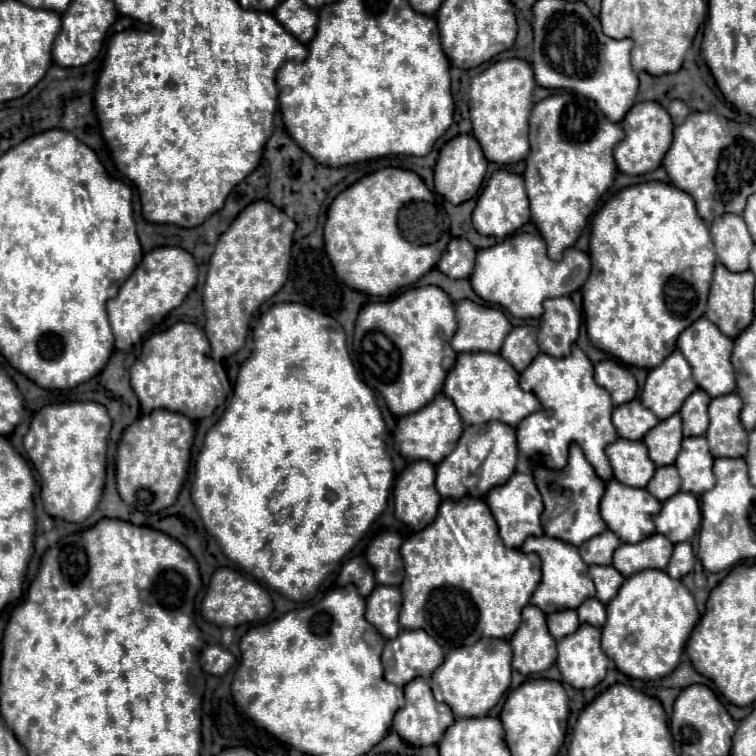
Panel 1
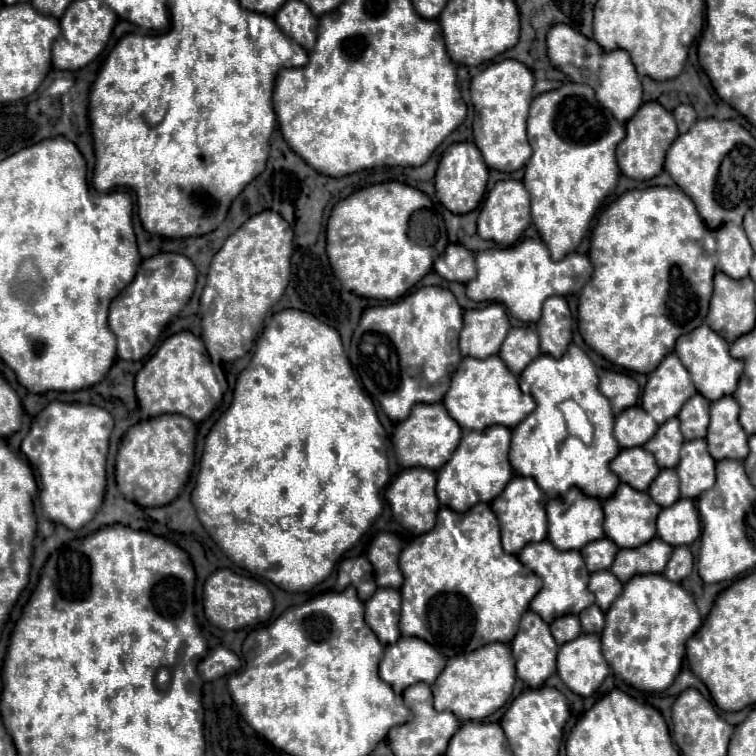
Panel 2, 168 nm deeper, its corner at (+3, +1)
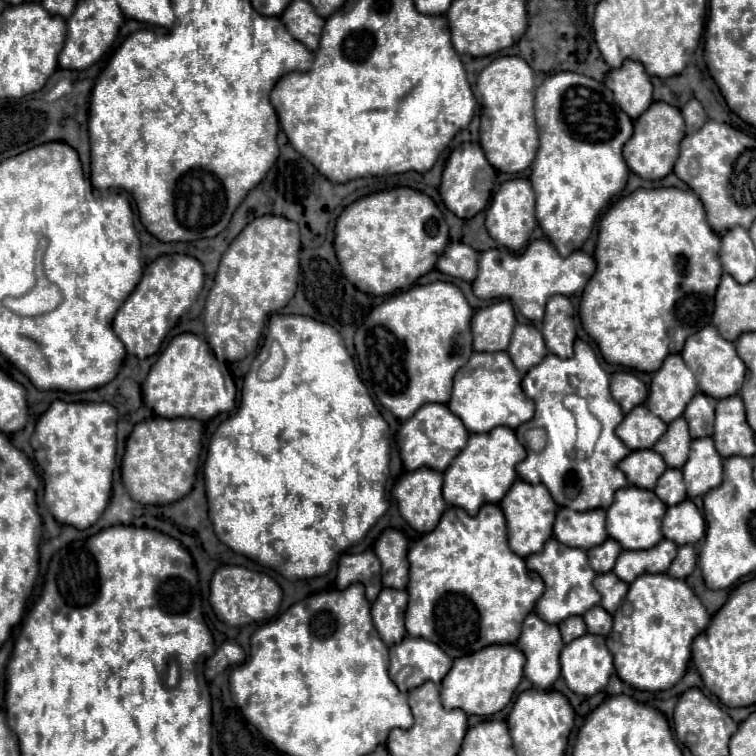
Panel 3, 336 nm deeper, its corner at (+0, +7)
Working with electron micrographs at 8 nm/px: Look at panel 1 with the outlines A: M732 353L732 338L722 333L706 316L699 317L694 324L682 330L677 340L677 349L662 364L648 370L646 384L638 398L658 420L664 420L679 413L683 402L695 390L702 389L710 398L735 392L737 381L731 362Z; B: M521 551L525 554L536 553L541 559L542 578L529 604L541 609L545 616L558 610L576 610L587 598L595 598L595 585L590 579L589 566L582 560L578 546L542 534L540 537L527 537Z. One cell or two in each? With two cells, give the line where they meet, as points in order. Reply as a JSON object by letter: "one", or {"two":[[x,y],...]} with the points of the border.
{"A":{"two":[[677,347],[681,355],[688,362],[692,378],[699,388]]},"B":"one"}

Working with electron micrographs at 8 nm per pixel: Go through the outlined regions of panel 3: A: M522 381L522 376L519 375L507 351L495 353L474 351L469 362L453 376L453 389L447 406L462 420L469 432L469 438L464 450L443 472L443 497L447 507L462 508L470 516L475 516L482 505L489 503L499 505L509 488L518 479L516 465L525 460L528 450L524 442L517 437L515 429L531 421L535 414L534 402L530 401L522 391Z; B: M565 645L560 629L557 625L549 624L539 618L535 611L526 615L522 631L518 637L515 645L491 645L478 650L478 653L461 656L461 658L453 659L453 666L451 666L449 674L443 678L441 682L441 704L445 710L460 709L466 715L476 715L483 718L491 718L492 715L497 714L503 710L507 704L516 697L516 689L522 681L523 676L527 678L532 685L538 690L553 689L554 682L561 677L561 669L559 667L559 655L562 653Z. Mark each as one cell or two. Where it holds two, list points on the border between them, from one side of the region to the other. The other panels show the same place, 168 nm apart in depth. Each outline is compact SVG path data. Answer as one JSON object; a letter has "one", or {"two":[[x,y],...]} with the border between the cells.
{"A":{"two":[[514,429],[506,425],[498,425],[489,431],[469,433]]},"B":{"two":[[514,645],[525,658],[522,669],[523,675]]}}

